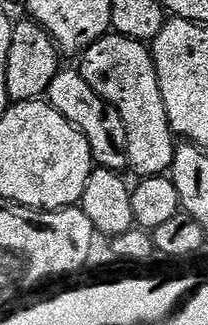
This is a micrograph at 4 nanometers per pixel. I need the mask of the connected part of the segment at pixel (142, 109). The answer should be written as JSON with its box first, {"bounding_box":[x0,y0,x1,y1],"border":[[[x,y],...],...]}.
{"bounding_box":[80,34,176,177],"border":[[[107,34],[101,40],[92,42],[86,51],[81,53],[80,71],[82,76],[120,114],[120,122],[124,122],[124,130],[128,134],[128,162],[129,171],[135,172],[135,177],[167,175],[174,167],[174,149],[176,137],[172,126],[168,122],[168,110],[164,110],[164,94],[160,94],[160,78],[156,78],[156,66],[154,65],[154,53],[141,40],[129,40],[126,36]]]}

